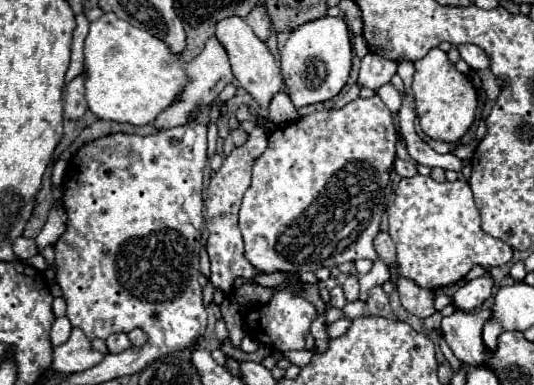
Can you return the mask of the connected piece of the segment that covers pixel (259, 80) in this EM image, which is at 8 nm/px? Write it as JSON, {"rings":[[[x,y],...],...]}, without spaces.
{"rings":[[[227,17],[217,23],[215,37],[223,43],[223,47],[229,53],[229,61],[233,67],[233,75],[239,81],[239,85],[261,105],[269,107],[273,97],[277,93],[289,93],[285,79],[281,77],[281,67],[277,65],[275,57],[271,55],[269,47],[249,29],[249,25],[241,17]]]}

